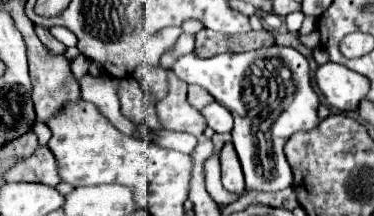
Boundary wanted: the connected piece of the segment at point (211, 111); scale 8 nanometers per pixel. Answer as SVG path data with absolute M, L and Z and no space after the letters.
M219 103L207 105L201 113L203 113L207 125L215 133L231 133L233 131L233 117L231 117L231 113L225 107L221 107Z

